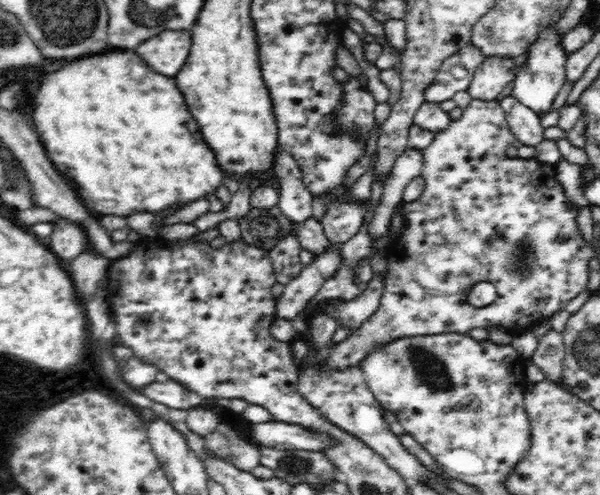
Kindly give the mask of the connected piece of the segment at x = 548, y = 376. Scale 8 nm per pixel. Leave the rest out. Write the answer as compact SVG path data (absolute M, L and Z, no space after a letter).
M550 329L542 339L538 340L538 346L533 354L532 361L536 367L543 371L546 381L555 383L558 387L566 388L562 379L564 355L563 334Z

